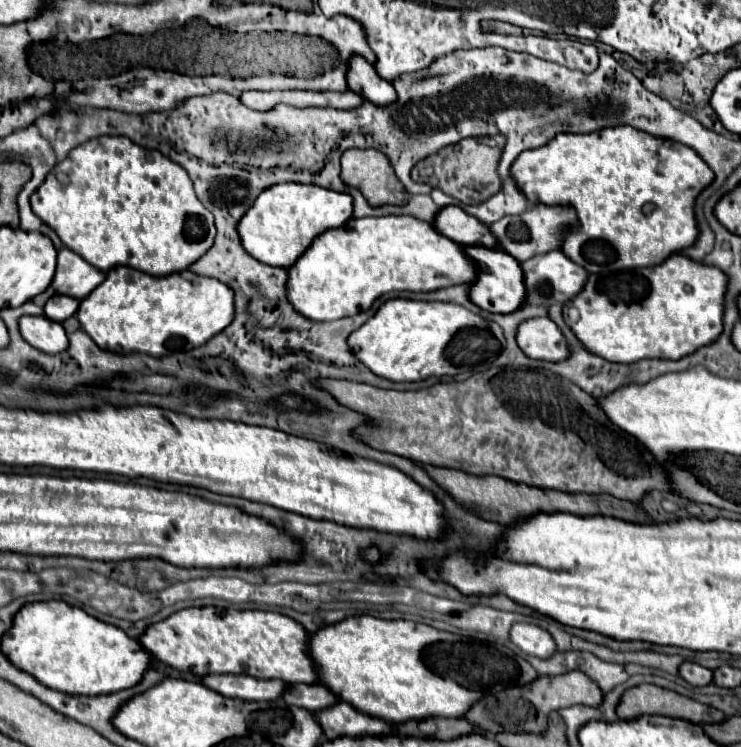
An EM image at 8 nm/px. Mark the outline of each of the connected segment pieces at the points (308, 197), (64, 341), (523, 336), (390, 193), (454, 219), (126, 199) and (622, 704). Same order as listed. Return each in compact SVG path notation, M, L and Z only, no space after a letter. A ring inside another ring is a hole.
M276 184L266 188L240 218L236 232L244 250L262 264L288 268L312 244L312 238L342 226L352 216L352 196L308 184Z
M22 316L20 334L32 348L46 354L58 354L68 348L68 338L62 324L50 322L46 316Z
M530 318L518 324L516 342L520 350L534 360L560 362L568 356L568 344L550 318Z
M346 150L342 154L340 178L346 186L358 188L370 206L382 204L406 204L408 194L398 182L390 162L382 152L368 150Z
M446 206L438 210L432 224L440 234L462 246L492 248L496 244L488 226L466 214L460 206Z
M100 136L74 148L30 196L30 206L70 250L102 272L108 272L114 266L130 266L150 276L182 272L212 246L216 236L214 218L196 198L188 172L160 152L150 152L126 136ZM60 176L68 176L70 182L64 186Z
M640 684L626 690L616 706L616 714L622 720L630 720L640 714L660 714L670 718L684 718L694 724L712 722L712 708L654 684Z

